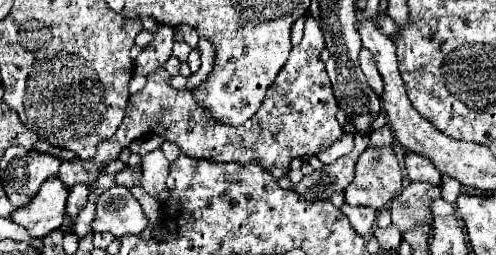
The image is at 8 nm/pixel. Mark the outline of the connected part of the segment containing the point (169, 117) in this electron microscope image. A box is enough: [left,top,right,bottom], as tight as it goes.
[95,16,343,178]

